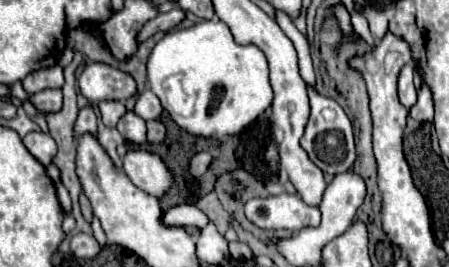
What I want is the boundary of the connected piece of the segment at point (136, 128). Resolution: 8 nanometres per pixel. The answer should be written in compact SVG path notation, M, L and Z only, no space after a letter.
M126 112L124 114L124 118L120 118L120 122L118 122L118 132L126 138L126 140L130 140L130 142L134 142L134 144L142 144L142 142L146 142L146 126L144 126L146 122L136 114L136 112Z

